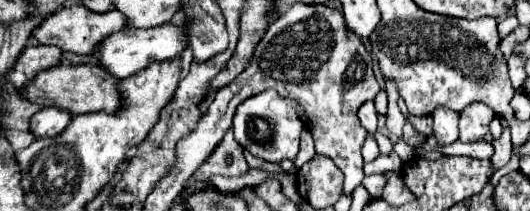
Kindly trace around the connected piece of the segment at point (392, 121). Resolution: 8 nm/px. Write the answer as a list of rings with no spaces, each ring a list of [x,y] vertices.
[[[386,81],[386,91],[388,91],[388,111],[386,111],[386,127],[390,133],[394,135],[402,135],[402,127],[406,123],[406,117],[400,113],[396,101],[398,101],[398,91],[396,91],[396,85],[392,85],[390,81]]]

